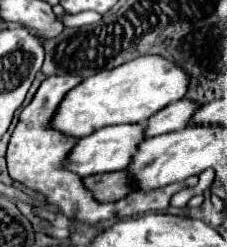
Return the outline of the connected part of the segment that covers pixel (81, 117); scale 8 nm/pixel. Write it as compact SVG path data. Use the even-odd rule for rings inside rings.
M139 56L113 70L101 70L83 80L63 98L51 126L67 136L83 138L103 126L145 122L167 104L181 100L187 94L189 80L191 78L179 68L179 64L171 64L171 60L163 56Z

